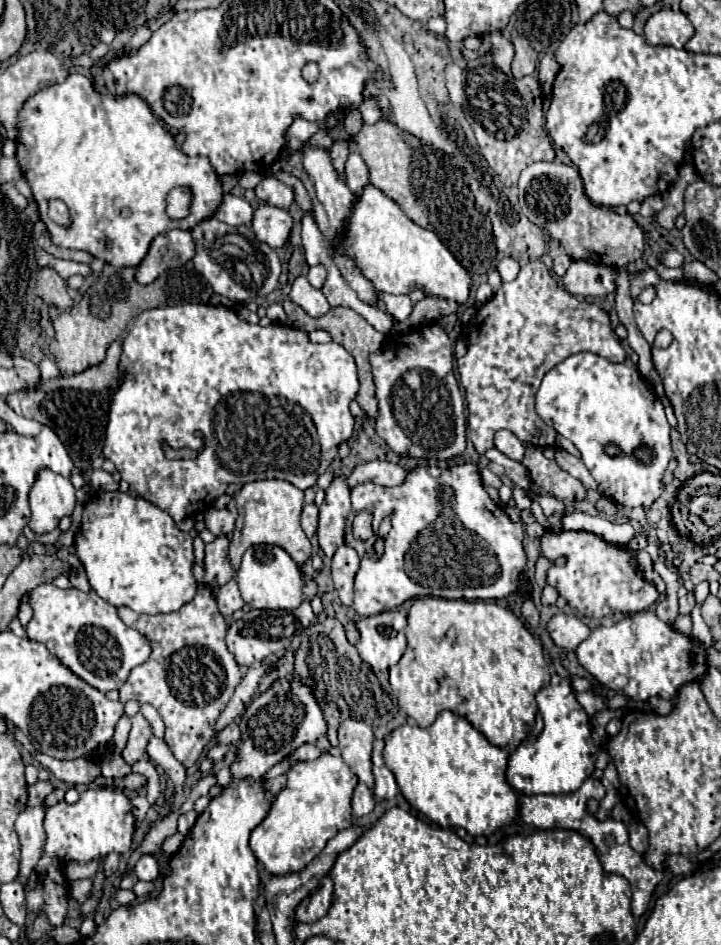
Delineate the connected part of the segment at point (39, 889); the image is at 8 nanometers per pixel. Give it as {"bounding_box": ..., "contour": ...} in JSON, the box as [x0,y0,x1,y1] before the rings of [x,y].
{"bounding_box":[26,788,134,926],"contour":[[[90,788],[86,790],[76,804],[58,802],[56,806],[46,810],[44,830],[46,830],[46,846],[44,854],[34,870],[34,882],[26,886],[26,902],[28,910],[36,912],[44,908],[48,914],[50,926],[62,926],[66,918],[68,906],[68,882],[64,878],[64,864],[68,860],[76,860],[80,864],[90,862],[94,858],[104,858],[108,852],[124,854],[130,850],[132,834],[134,834],[134,806],[132,800],[114,788]]]}

